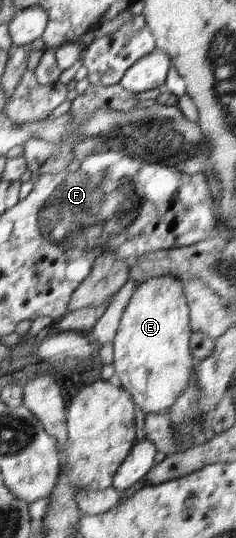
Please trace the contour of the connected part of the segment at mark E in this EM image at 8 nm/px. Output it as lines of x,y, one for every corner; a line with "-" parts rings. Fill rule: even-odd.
170,274
150,276
148,279
138,280
138,288
134,288
134,295
130,296
130,303
122,312
121,323
118,324
117,335
113,340
113,362
115,381
133,393
134,402
145,413
166,413
174,404
176,398
188,386
194,363
198,363
190,353
191,319
182,279

